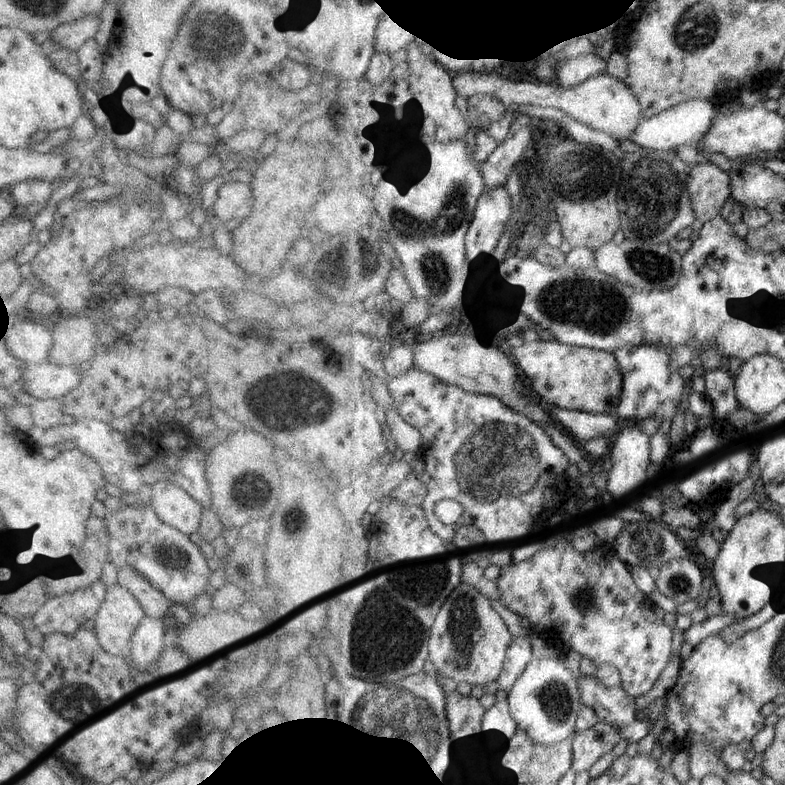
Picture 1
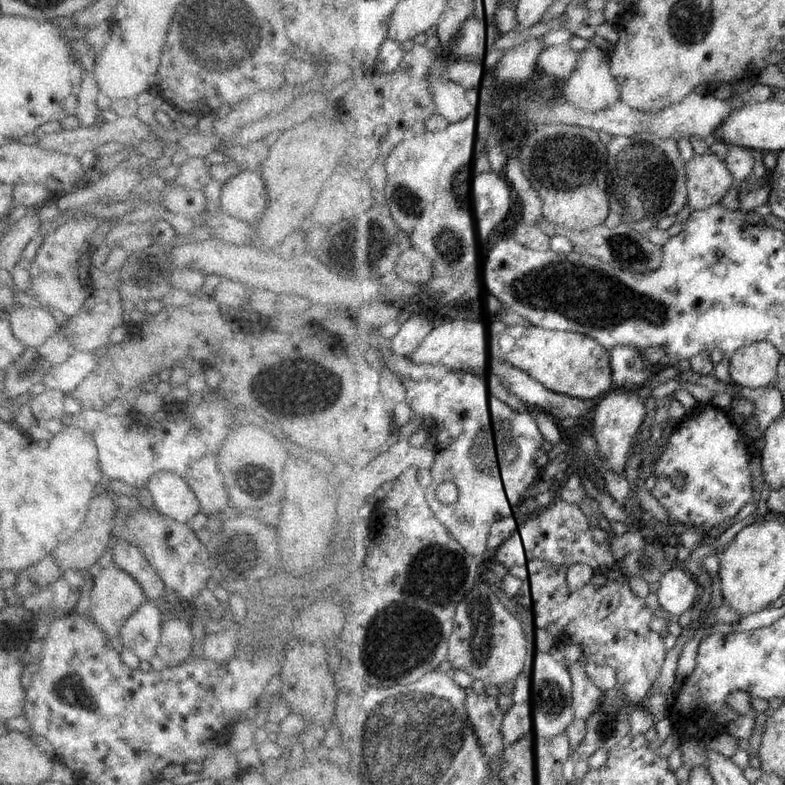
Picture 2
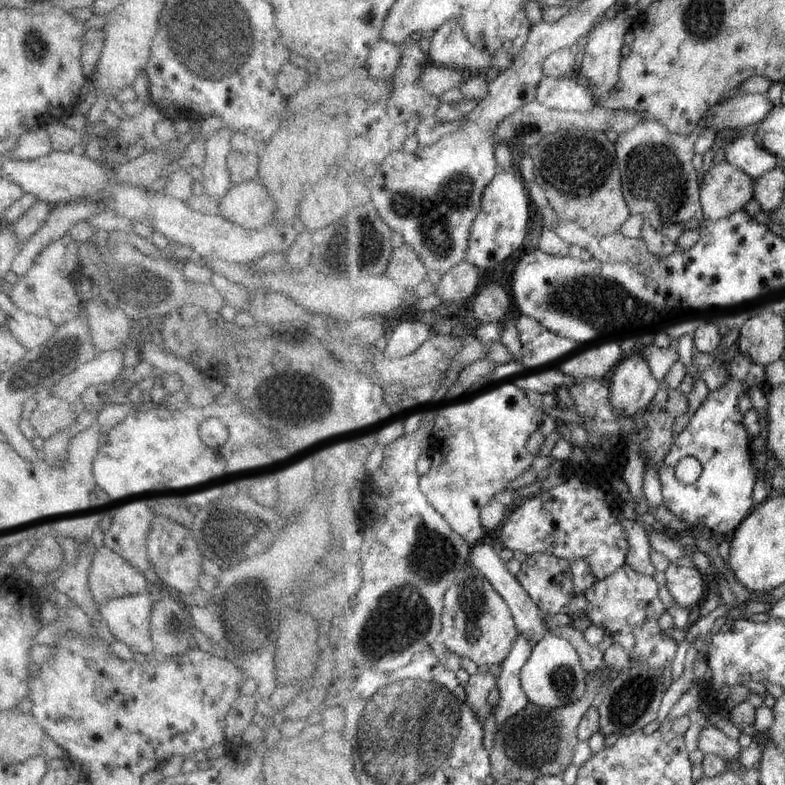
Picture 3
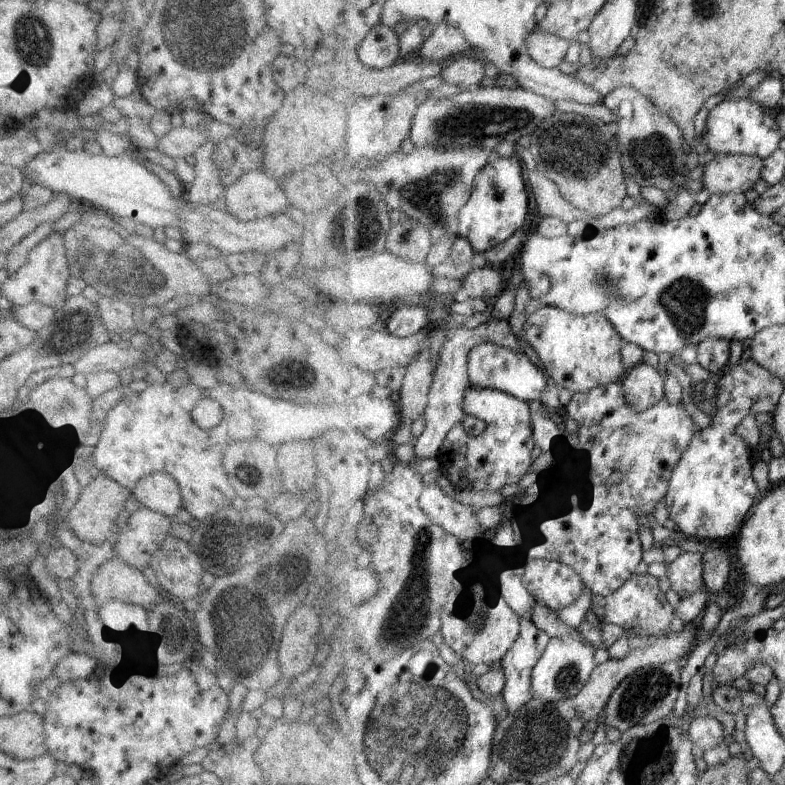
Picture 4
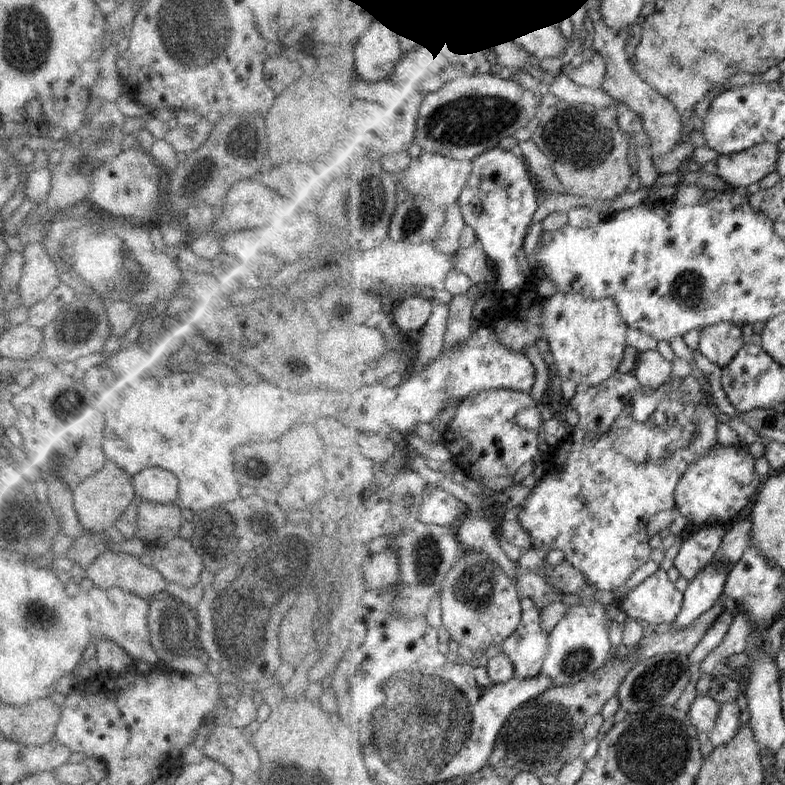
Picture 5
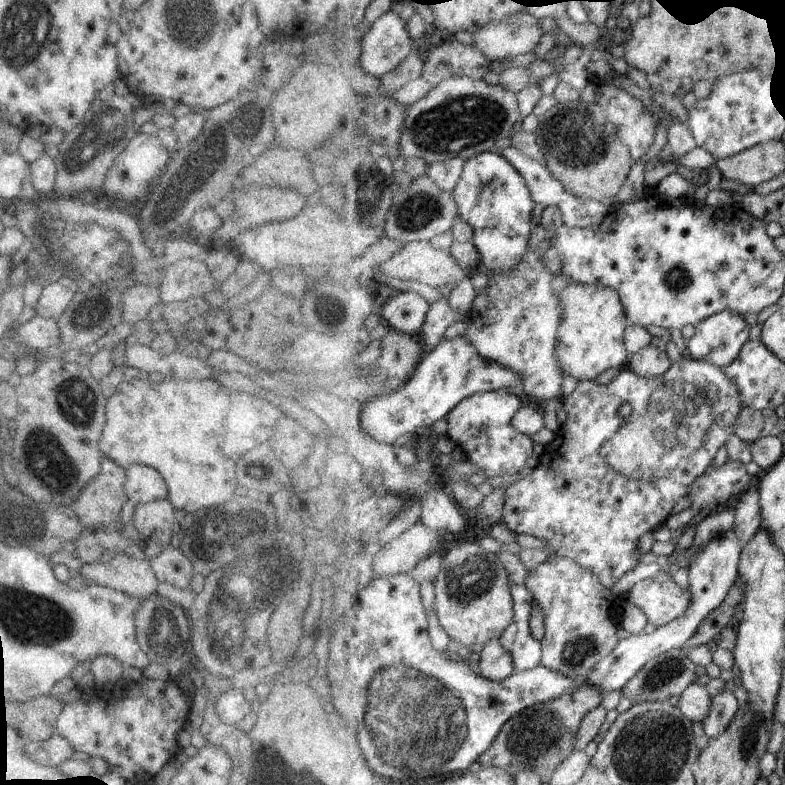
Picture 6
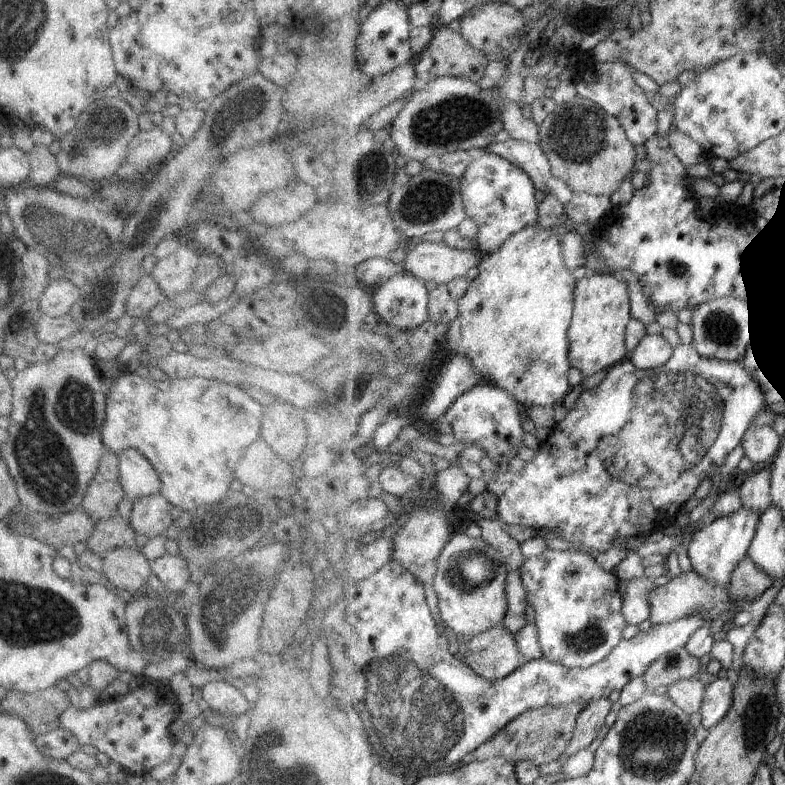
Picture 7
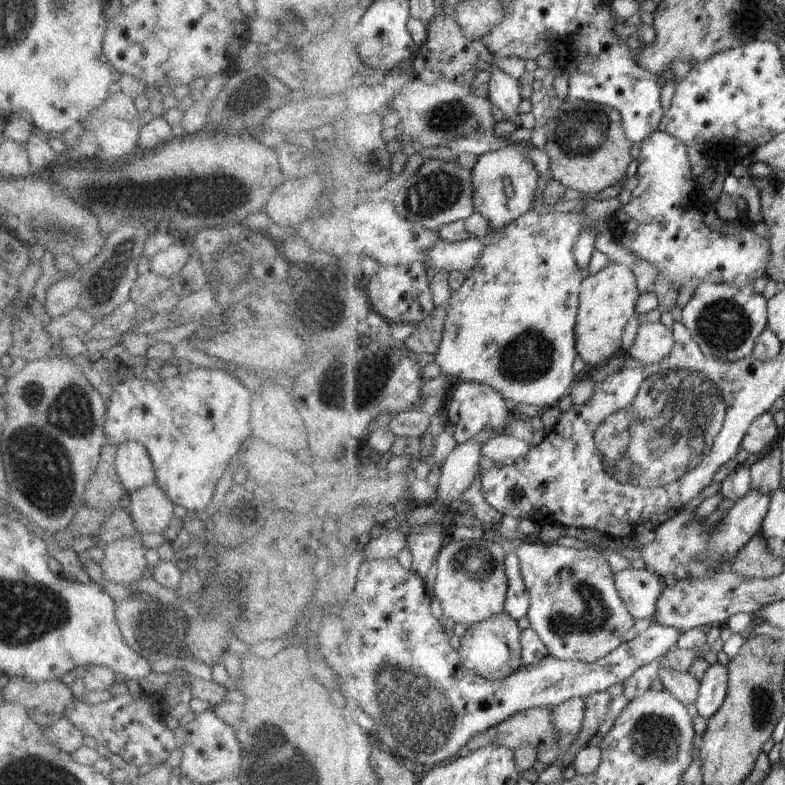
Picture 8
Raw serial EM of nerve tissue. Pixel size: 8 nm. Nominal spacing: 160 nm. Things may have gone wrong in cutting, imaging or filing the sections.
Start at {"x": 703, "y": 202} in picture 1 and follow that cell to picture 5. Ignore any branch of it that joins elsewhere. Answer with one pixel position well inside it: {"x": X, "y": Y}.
{"x": 744, "y": 170}

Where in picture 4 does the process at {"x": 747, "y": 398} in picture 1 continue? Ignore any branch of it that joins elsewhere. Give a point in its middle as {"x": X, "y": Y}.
{"x": 779, "y": 350}

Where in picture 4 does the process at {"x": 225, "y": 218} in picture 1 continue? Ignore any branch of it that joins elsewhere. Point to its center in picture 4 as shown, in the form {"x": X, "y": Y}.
{"x": 254, "y": 195}

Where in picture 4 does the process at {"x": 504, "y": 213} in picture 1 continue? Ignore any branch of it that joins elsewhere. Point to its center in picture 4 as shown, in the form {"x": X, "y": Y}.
{"x": 499, "y": 207}

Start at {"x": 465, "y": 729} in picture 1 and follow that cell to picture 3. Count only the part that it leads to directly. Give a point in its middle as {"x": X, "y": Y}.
{"x": 481, "y": 685}

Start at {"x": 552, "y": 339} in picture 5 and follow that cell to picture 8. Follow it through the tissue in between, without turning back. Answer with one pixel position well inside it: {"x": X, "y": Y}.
{"x": 609, "y": 300}

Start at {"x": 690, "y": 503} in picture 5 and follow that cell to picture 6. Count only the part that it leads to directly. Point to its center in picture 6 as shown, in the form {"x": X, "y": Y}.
{"x": 714, "y": 489}

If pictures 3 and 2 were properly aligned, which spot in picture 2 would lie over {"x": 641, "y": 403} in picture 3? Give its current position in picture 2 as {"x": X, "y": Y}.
{"x": 636, "y": 417}

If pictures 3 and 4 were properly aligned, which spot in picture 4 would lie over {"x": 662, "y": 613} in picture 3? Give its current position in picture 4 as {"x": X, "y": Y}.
{"x": 664, "y": 619}

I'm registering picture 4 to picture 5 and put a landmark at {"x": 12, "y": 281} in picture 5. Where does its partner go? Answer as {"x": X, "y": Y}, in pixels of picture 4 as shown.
{"x": 16, "y": 277}

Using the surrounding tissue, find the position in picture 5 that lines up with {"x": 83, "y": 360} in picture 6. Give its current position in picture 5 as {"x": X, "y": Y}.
{"x": 79, "y": 364}

